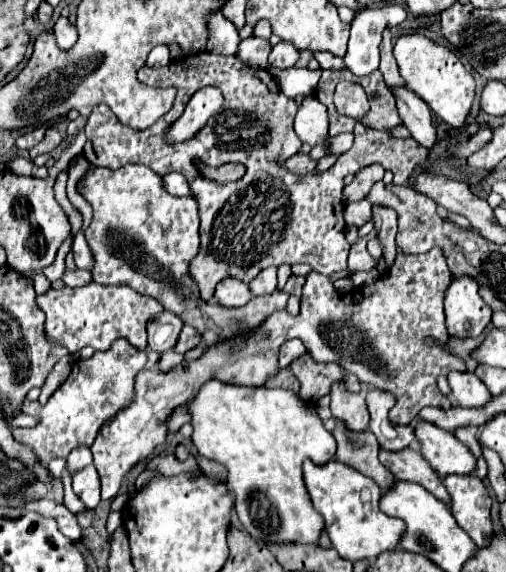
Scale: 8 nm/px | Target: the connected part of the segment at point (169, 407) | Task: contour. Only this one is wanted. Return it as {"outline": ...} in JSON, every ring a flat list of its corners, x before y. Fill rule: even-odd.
{"outline":[[430,249,422,255,408,255,398,251,394,265,374,285,364,287,362,295,360,291,336,293,330,277,312,271,306,277,298,317,290,317,286,311,278,311,256,333,252,333,252,337,244,335,236,341,218,343,206,349,200,359,182,361,168,373,148,369,140,371,134,383,136,399,130,407,118,411,108,423,104,423,90,447,94,455,94,467,102,483,102,499,114,499,120,491,124,475,140,459,150,457,152,451,166,441,168,415,192,399,202,383,218,379,222,383,236,385,264,385,272,375,280,371,278,349,292,337,302,339,308,353,316,361,334,361,346,371,354,373,362,383,390,391,396,397,394,411,390,411,392,423,410,423,426,405,448,409,450,401,438,391,436,377,448,371,464,371,464,361,446,353,440,345,426,345,424,339,432,337,438,343,448,339,442,299,450,281,452,273,440,249],[350,327,356,327,356,331,362,333,362,347,372,345,376,355,370,361,366,361,364,353,350,355,352,347,340,341,342,331,348,331]]}

